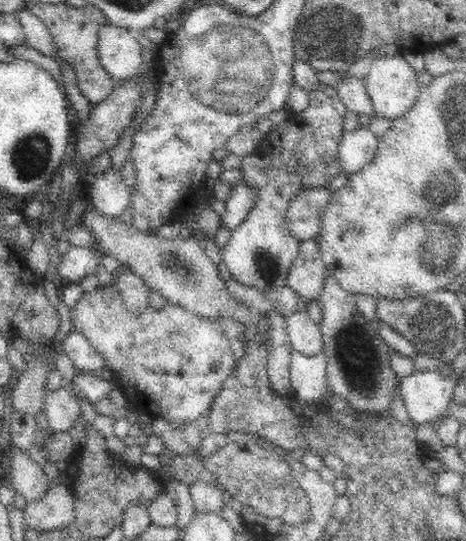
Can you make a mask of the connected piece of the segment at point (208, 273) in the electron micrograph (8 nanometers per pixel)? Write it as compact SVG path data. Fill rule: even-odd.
M95 206L84 208L78 216L77 224L90 230L98 243L110 250L120 262L128 263L146 286L164 295L168 303L204 318L218 320L216 317L219 314L232 316L234 320L245 324L246 328L255 326L258 316L262 315L260 312L250 312L227 294L224 288L225 282L220 279L218 270L212 265L205 250L200 249L200 245L196 245L192 238L162 240L124 221L113 222L109 218L100 216Z

